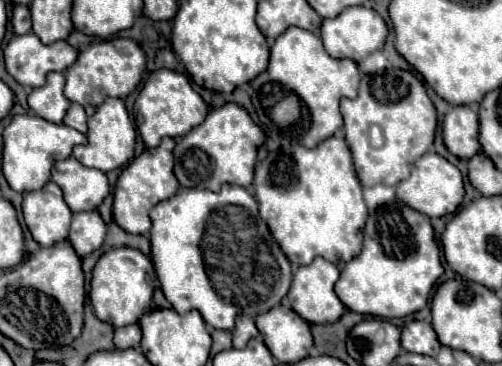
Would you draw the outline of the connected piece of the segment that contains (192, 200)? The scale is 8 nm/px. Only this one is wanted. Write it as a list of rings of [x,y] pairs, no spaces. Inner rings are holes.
[[[225,184],[221,192],[183,188],[175,196],[159,202],[149,216],[153,222],[151,260],[155,264],[155,272],[161,282],[165,298],[173,304],[173,308],[179,314],[185,314],[191,308],[197,308],[209,326],[221,328],[221,330],[233,330],[233,318],[237,314],[257,316],[259,312],[267,312],[273,306],[277,306],[281,298],[287,294],[291,286],[289,260],[283,256],[279,248],[271,248],[269,238],[265,238],[267,232],[257,216],[257,200],[245,188],[231,186],[231,184]]]

